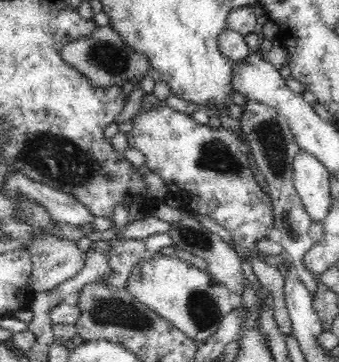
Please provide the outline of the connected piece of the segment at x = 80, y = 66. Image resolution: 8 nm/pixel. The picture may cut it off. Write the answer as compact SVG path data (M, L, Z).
M99 26L89 34L71 38L64 45L60 52L61 58L75 71L79 71L80 75L91 80L93 87L123 86L127 82L135 85L147 73L147 60L133 53L124 43L123 37L111 26Z

